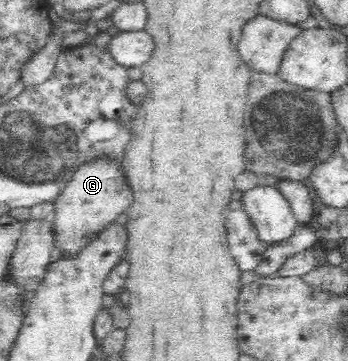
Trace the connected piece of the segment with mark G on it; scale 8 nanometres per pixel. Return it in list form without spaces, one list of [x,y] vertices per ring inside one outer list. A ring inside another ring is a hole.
[[[99,154],[91,160],[81,162],[55,201],[53,216],[59,232],[55,255],[63,251],[65,254],[76,251],[87,235],[95,234],[97,230],[115,222],[118,216],[127,212],[133,200],[134,193],[126,176],[126,169],[114,154]]]

